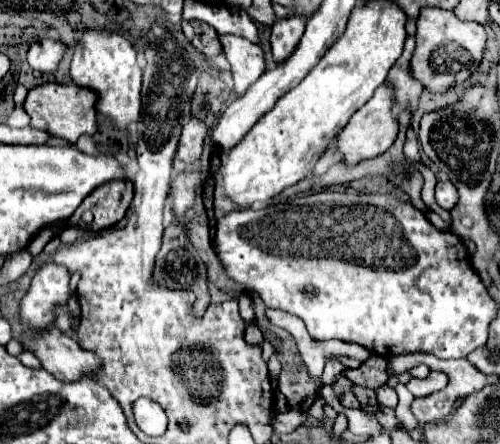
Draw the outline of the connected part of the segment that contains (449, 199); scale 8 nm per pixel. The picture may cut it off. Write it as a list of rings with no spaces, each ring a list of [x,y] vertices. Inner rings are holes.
[[[438,182],[436,186],[436,202],[446,208],[446,210],[452,210],[452,206],[456,204],[458,200],[458,192],[456,188],[452,188],[450,182]]]

